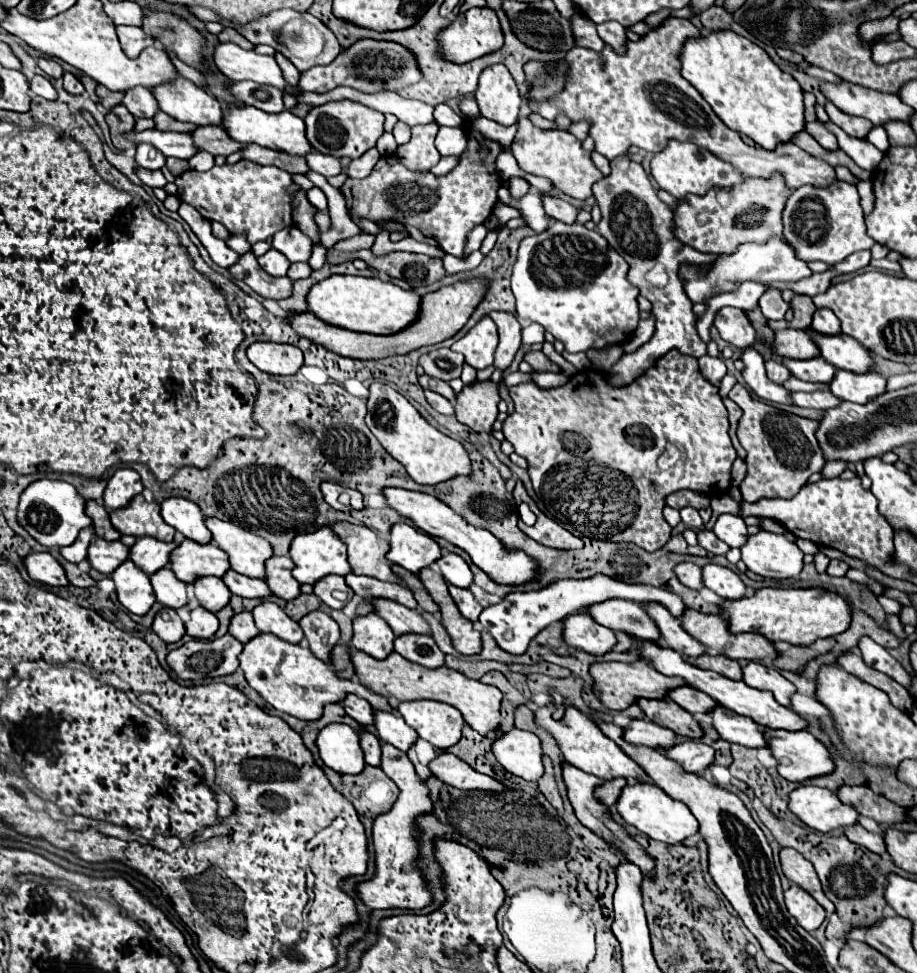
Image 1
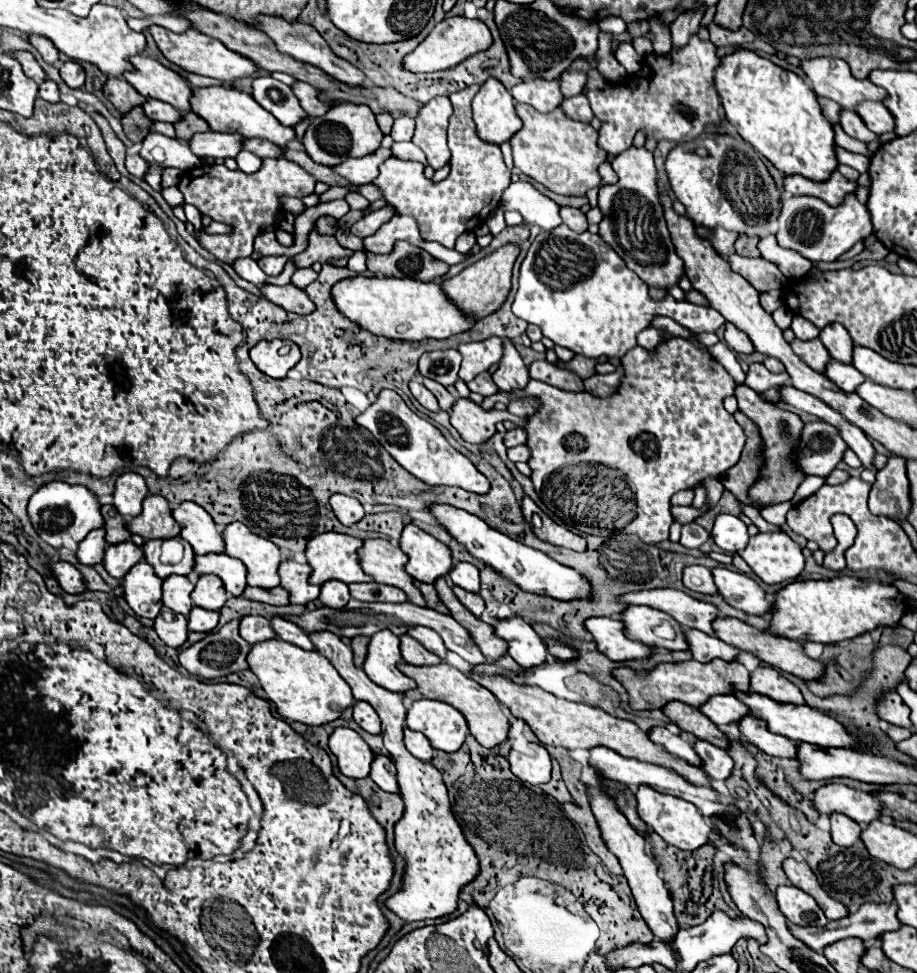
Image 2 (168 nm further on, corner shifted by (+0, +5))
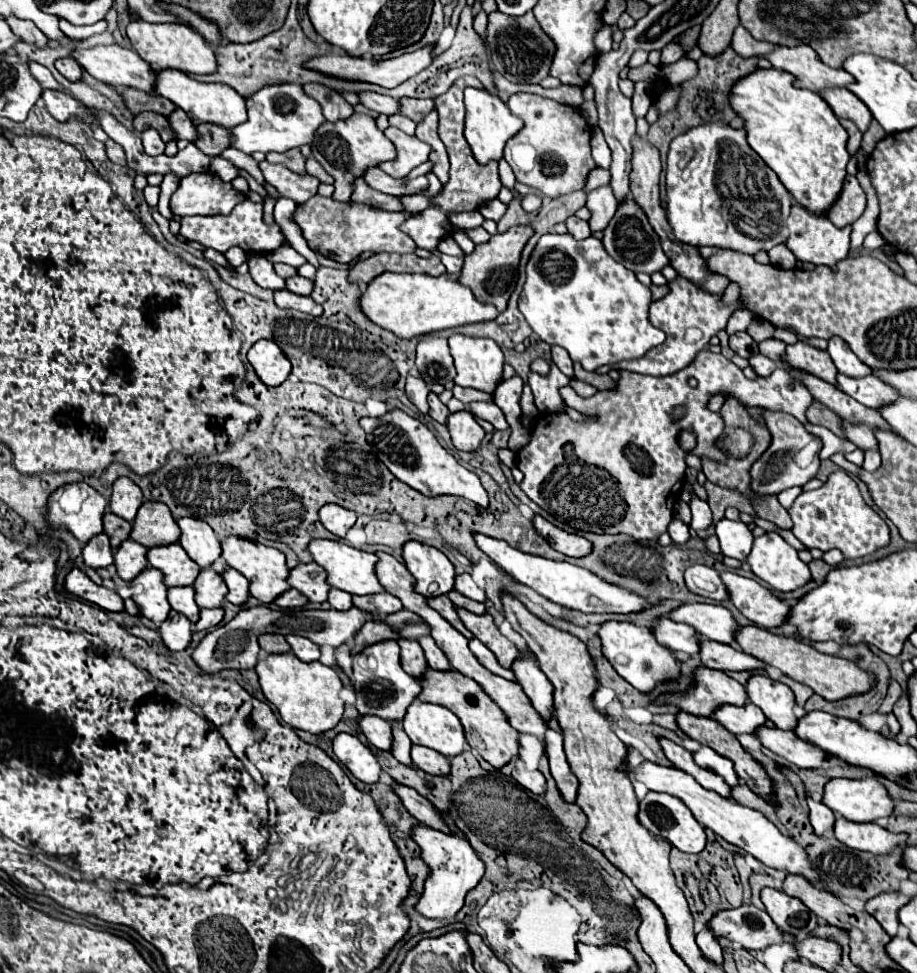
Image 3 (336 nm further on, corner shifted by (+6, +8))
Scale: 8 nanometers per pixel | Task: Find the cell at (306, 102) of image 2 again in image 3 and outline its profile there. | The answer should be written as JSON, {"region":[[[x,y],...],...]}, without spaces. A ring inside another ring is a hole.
{"region":[[[306,85],[304,91],[306,91],[310,97],[318,99],[318,103],[322,103],[322,111],[324,111],[326,121],[332,121],[332,123],[334,123],[334,121],[342,121],[342,119],[348,119],[348,117],[354,113],[352,105],[350,105],[342,95],[338,95],[338,93],[328,93],[326,87]]]}

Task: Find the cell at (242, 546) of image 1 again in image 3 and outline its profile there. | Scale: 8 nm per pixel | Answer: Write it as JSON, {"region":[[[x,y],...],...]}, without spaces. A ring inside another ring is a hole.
{"region":[[[228,537],[222,543],[222,557],[232,569],[242,573],[250,581],[250,595],[256,597],[264,605],[270,605],[274,599],[278,599],[282,593],[290,589],[288,585],[290,569],[286,567],[286,557],[282,551],[274,547],[266,547],[262,543],[254,543],[254,541],[240,539],[240,537]]]}

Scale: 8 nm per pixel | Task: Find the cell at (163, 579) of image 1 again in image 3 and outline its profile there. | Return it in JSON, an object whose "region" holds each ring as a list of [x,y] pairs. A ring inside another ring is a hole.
{"region":[[[170,587],[168,589],[168,601],[176,613],[186,615],[192,623],[198,621],[200,607],[194,601],[194,589],[192,587]]]}

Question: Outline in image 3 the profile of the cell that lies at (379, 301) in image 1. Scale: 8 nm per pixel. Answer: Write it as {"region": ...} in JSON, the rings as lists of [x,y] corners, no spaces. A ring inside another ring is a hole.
{"region":[[[386,273],[370,283],[360,299],[360,307],[370,321],[396,333],[402,339],[420,337],[440,329],[460,327],[468,323],[492,321],[498,317],[498,309],[490,303],[480,303],[470,287],[462,285],[450,275],[414,275],[414,273]]]}

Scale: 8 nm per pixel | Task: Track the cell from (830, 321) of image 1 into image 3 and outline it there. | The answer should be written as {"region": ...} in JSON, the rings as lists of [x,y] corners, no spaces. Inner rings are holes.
{"region":[[[830,339],[828,341],[828,353],[834,361],[834,365],[838,367],[838,373],[846,375],[846,377],[866,377],[870,375],[870,367],[862,365],[858,361],[858,357],[850,351],[850,347],[846,347],[846,343],[842,343],[842,339]]]}

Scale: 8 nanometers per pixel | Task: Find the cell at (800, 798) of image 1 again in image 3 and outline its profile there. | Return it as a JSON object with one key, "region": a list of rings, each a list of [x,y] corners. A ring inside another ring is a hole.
{"region":[[[874,775],[828,781],[822,803],[834,813],[856,823],[870,823],[880,817],[888,817],[894,811],[892,797]]]}

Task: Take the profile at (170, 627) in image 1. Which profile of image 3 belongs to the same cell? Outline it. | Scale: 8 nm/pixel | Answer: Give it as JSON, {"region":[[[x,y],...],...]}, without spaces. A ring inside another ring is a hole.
{"region":[[[172,611],[162,623],[160,635],[170,651],[184,651],[192,641],[192,623],[184,615]]]}

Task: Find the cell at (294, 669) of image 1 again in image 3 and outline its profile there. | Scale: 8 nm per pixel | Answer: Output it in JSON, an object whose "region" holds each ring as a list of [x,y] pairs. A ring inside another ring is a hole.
{"region":[[[294,653],[268,655],[268,659],[258,661],[256,673],[260,677],[260,687],[266,701],[270,701],[278,709],[282,721],[292,729],[302,729],[320,735],[336,727],[336,723],[342,719],[344,713],[344,701],[340,699],[342,681],[334,669],[322,665],[320,661],[302,663]]]}

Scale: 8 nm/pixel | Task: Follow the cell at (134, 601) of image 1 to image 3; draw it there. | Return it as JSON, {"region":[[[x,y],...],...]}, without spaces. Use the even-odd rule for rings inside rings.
{"region":[[[148,567],[132,581],[132,585],[138,587],[138,595],[134,597],[134,601],[140,605],[142,615],[148,617],[152,623],[162,623],[172,609],[166,597],[168,587],[164,585],[162,571]]]}

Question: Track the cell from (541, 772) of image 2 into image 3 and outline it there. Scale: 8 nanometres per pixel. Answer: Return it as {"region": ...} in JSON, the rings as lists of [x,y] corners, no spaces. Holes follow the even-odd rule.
{"region":[[[516,759],[516,767],[512,771],[512,777],[520,787],[532,791],[534,795],[542,795],[544,793],[544,787],[546,787],[544,775],[540,771],[528,771],[520,759]]]}

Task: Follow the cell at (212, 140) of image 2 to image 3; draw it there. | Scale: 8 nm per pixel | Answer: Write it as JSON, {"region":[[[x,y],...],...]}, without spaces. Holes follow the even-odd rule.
{"region":[[[296,83],[266,87],[258,93],[254,93],[254,97],[250,97],[246,101],[246,109],[248,109],[248,119],[242,125],[232,129],[232,133],[234,133],[232,147],[240,149],[248,155],[254,151],[284,153],[292,147],[310,145],[314,141],[314,133],[326,121],[322,115],[320,103],[316,99],[308,97],[302,91],[302,87]]]}

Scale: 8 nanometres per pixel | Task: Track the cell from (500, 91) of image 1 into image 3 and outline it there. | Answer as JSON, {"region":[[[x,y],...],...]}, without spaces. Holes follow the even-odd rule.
{"region":[[[466,89],[466,141],[472,149],[474,159],[480,165],[486,165],[490,161],[500,161],[502,151],[508,139],[512,139],[520,129],[524,127],[522,119],[516,119],[516,115],[510,113],[508,105],[504,105],[496,95],[490,95],[484,89]]]}

